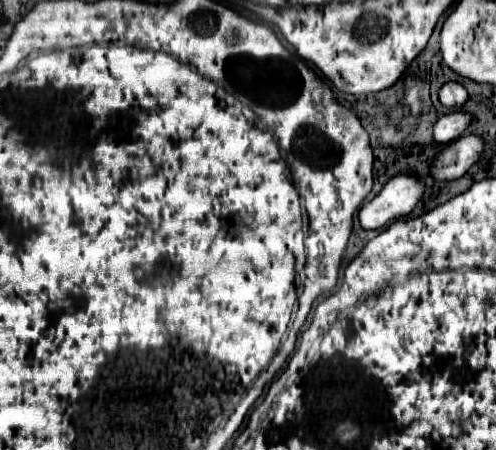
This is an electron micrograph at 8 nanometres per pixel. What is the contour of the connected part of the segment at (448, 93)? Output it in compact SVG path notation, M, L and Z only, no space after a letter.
M445 83L439 91L439 99L449 109L461 109L467 101L467 91L459 83Z

